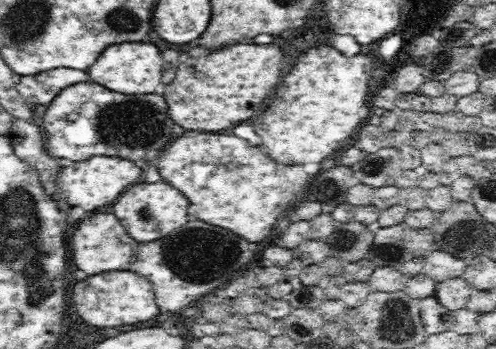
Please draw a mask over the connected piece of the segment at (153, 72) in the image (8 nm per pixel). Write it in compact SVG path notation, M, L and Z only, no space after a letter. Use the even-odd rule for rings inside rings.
M119 43L107 47L103 55L89 67L89 75L95 83L105 85L111 91L131 94L150 94L161 83L163 73L163 53L155 43Z

